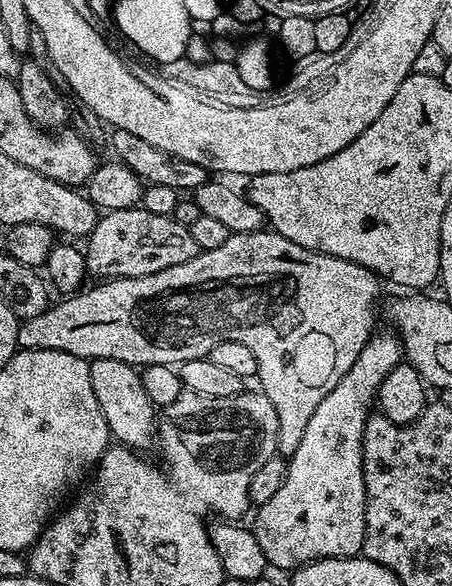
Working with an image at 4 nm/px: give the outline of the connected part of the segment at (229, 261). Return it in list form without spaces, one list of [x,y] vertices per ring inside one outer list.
[[[263,231],[261,233],[231,233],[228,239],[224,239],[221,247],[212,247],[212,251],[201,251],[194,259],[180,263],[179,266],[168,267],[167,270],[158,271],[156,274],[136,278],[116,277],[94,284],[96,285],[92,286],[93,284],[91,284],[73,295],[63,296],[59,305],[57,303],[51,304],[46,312],[23,320],[18,327],[19,346],[24,349],[68,351],[68,355],[85,357],[89,362],[96,359],[120,359],[120,363],[145,367],[148,365],[177,366],[183,361],[191,361],[197,357],[209,357],[212,347],[216,347],[216,343],[221,341],[244,343],[244,347],[250,348],[252,355],[256,355],[257,384],[262,384],[259,385],[261,392],[265,393],[272,403],[272,408],[276,410],[278,453],[288,459],[296,451],[296,447],[300,447],[300,439],[304,439],[304,431],[308,428],[308,423],[312,420],[312,414],[316,412],[316,407],[320,407],[324,395],[328,395],[328,391],[332,391],[332,387],[336,387],[336,383],[340,383],[340,379],[344,379],[348,367],[352,367],[352,363],[356,363],[356,355],[360,355],[360,351],[364,351],[364,347],[375,332],[374,308],[378,305],[380,278],[370,269],[360,267],[348,259],[336,259],[332,255],[317,253],[311,249],[300,247],[300,243],[292,243],[292,239],[284,239],[284,235],[273,231]]]

